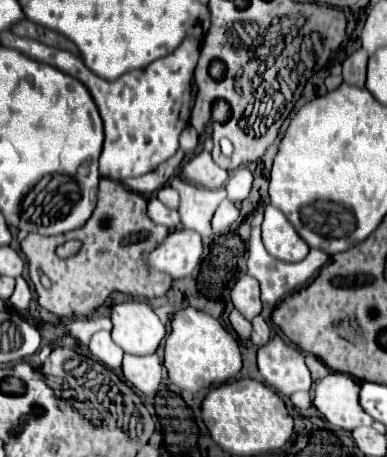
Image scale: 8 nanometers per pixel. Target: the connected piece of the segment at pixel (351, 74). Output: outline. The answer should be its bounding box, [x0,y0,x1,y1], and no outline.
[343,49,367,87]

